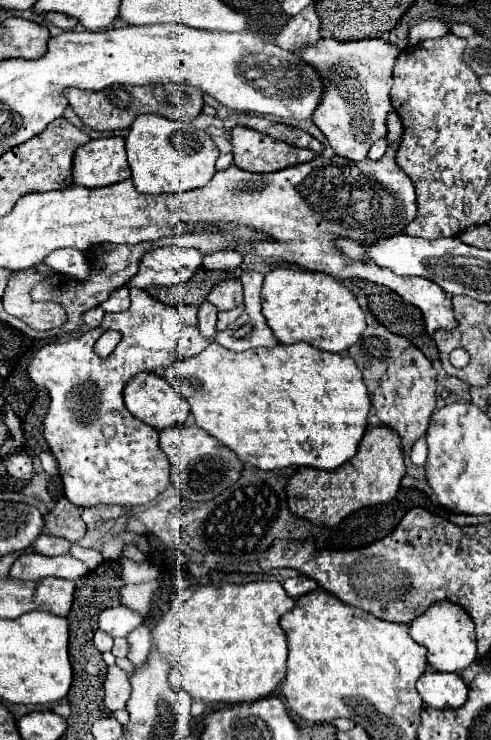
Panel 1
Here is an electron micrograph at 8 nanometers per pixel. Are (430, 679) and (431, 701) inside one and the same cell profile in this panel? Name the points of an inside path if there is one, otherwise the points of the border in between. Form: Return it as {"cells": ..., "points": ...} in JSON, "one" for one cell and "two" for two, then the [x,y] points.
{"cells":"one","points":[[433,690]]}

